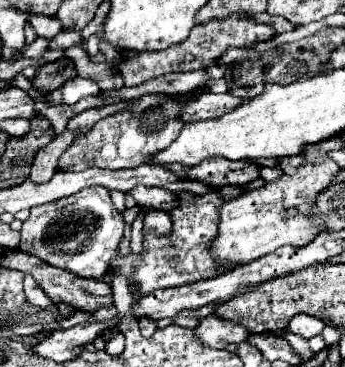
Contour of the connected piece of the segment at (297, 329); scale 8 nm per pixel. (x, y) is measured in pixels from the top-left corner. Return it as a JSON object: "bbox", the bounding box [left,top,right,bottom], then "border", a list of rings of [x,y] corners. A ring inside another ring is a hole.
{"bbox":[289,315,325,339],"border":[[[295,315],[291,321],[289,321],[289,331],[295,333],[295,335],[301,335],[303,339],[311,339],[315,335],[321,335],[325,323],[317,317],[309,317],[309,315]]]}

